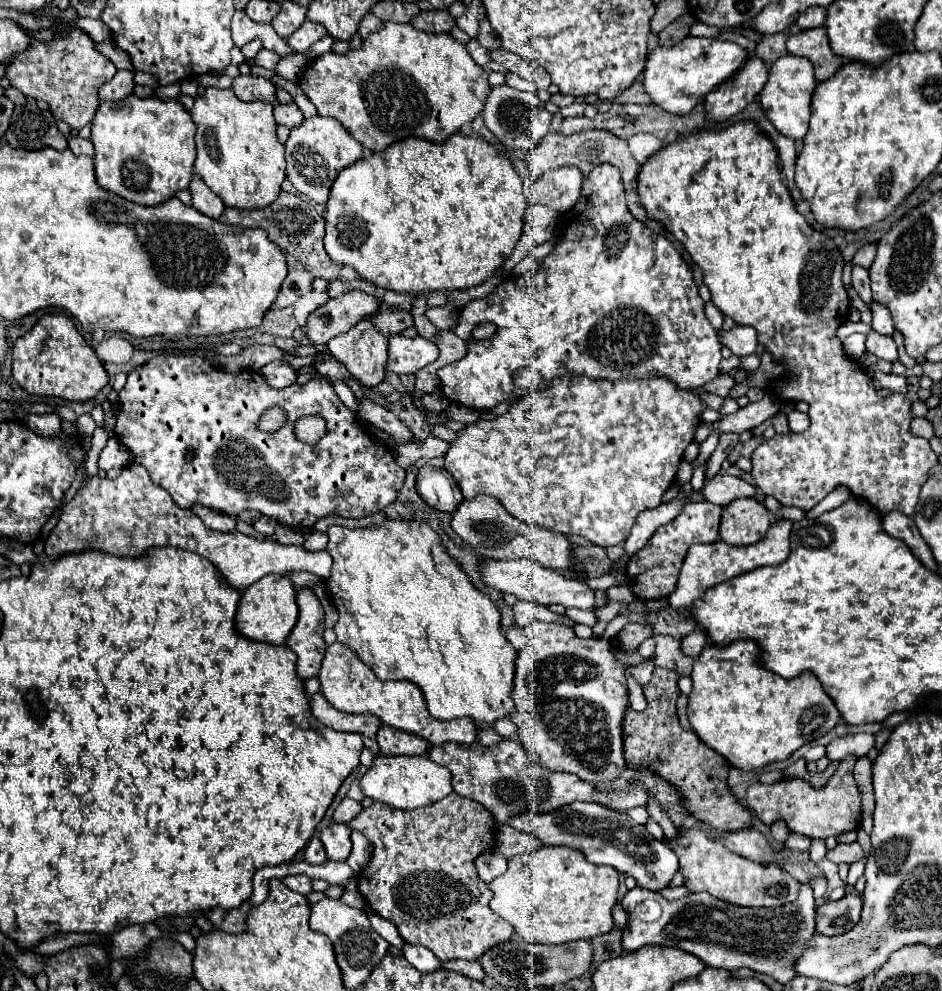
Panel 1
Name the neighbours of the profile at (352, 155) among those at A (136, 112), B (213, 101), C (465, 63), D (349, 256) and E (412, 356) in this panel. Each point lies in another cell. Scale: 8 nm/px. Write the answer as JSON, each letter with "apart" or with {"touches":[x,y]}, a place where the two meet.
{"A":"apart","B":{"touches":[285,161]},"C":{"touches":[345,130]},"D":{"touches":[338,176]},"E":"apart"}

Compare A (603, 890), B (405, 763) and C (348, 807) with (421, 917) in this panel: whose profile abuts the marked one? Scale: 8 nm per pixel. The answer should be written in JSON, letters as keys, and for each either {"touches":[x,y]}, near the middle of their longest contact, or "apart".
{"A":{"touches":[495,913]},"B":{"touches":[412,808]},"C":{"touches":[355,816]}}

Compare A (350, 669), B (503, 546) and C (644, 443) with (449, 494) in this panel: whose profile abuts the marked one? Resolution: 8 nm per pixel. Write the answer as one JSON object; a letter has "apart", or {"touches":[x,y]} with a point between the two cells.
{"A":"apart","B":{"touches":[458,506]},"C":{"touches":[455,482]}}

